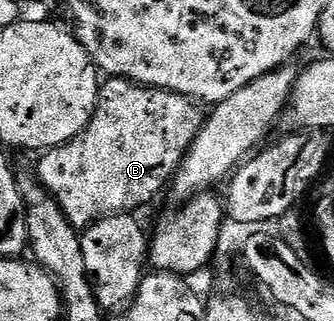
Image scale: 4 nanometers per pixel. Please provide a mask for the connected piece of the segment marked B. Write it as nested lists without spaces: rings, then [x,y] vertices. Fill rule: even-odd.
[[[126,77],[108,78],[97,90],[97,106],[87,127],[66,145],[48,150],[42,156],[45,158],[37,165],[37,179],[57,200],[78,231],[88,229],[104,217],[133,213],[140,205],[147,204],[164,185],[166,188],[172,182],[191,143],[205,124],[206,114],[201,113],[201,109],[198,102],[178,93],[137,85]]]

